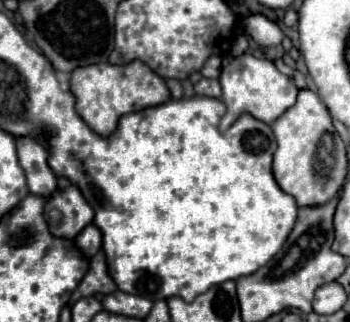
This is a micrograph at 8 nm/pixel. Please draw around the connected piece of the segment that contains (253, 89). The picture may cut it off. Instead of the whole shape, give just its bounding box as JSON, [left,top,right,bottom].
[221,55,297,129]

